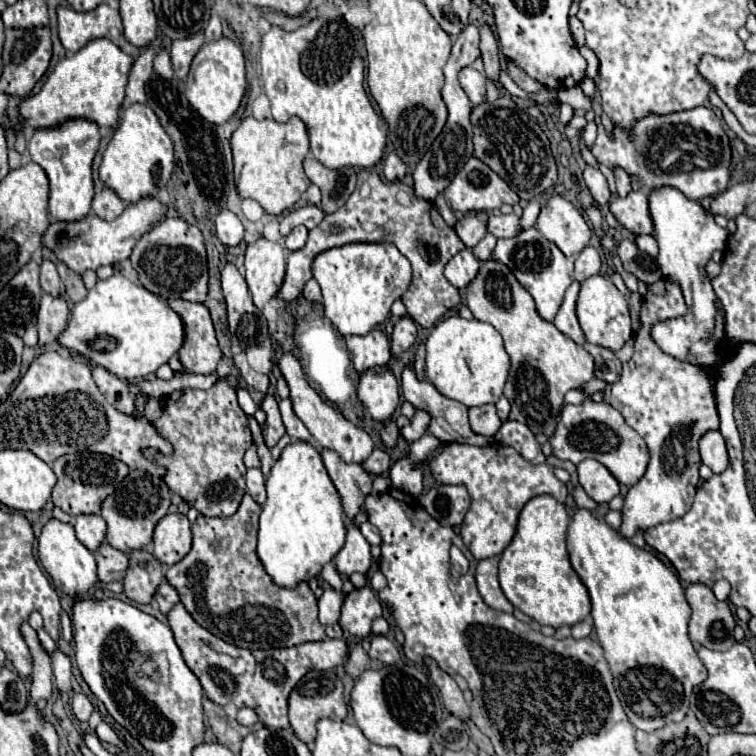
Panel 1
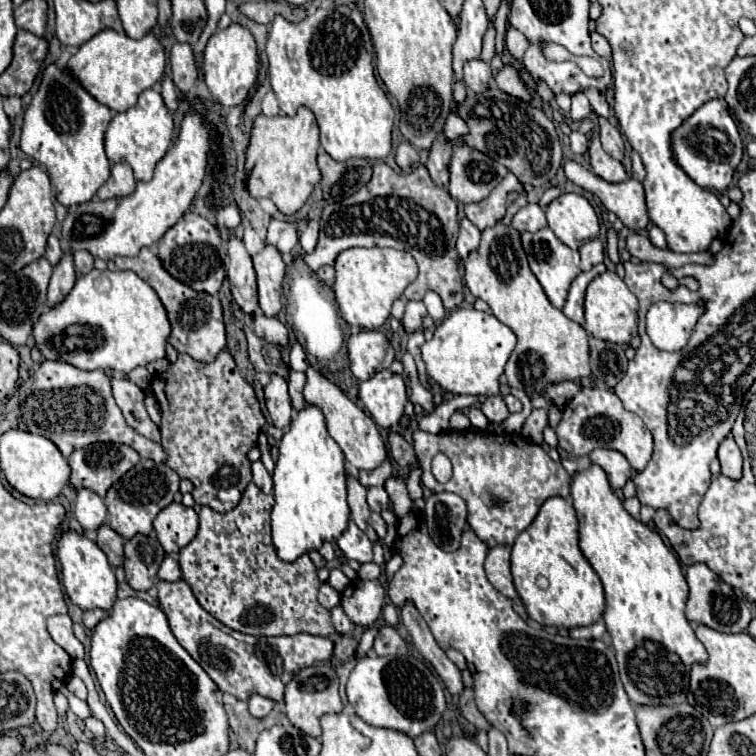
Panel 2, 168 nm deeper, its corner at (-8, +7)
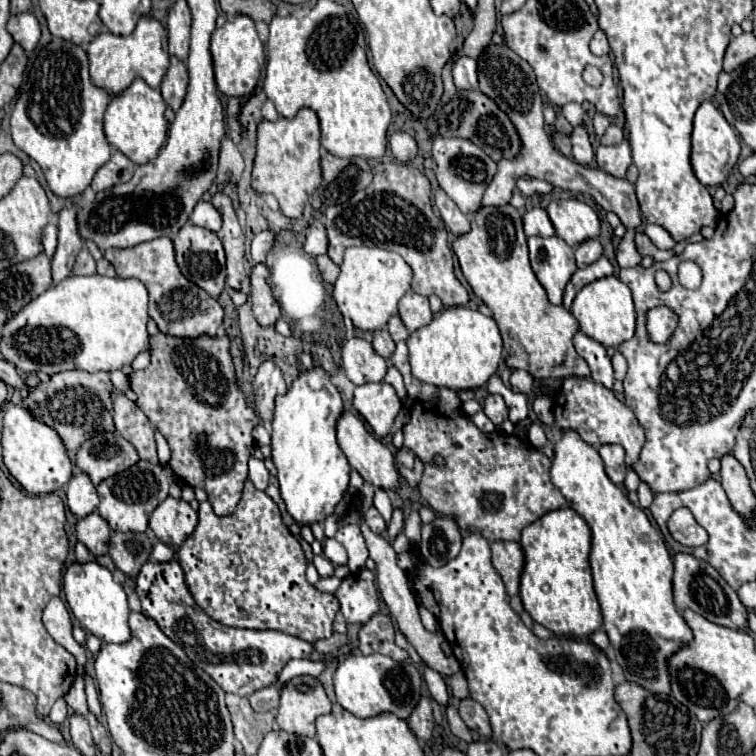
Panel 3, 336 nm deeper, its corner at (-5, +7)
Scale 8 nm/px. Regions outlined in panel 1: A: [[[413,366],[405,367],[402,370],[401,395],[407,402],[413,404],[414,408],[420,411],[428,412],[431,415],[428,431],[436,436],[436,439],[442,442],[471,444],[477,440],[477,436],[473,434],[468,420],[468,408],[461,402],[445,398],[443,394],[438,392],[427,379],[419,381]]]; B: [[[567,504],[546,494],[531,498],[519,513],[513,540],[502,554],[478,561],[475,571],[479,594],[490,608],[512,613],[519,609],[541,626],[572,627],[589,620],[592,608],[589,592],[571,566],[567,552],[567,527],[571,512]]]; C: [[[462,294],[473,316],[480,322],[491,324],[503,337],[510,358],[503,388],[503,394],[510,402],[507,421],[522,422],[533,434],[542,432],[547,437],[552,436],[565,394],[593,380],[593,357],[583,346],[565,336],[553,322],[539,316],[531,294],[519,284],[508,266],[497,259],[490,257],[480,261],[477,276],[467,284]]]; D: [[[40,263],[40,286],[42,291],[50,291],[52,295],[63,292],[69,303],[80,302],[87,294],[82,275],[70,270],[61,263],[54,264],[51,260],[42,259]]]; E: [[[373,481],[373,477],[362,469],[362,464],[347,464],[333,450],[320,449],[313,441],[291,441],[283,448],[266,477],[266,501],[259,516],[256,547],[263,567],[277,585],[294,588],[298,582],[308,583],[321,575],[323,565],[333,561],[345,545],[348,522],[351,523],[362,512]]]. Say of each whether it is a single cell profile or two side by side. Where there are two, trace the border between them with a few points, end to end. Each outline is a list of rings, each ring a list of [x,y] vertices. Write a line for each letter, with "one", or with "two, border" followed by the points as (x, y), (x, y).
A: one
B: two, border (500, 555), (497, 563), (498, 583), (506, 599), (514, 608)
C: one
D: two, border (56, 264), (56, 270), (63, 291)
E: two, border (320, 449), (319, 453), (324, 468), (339, 495), (347, 522)

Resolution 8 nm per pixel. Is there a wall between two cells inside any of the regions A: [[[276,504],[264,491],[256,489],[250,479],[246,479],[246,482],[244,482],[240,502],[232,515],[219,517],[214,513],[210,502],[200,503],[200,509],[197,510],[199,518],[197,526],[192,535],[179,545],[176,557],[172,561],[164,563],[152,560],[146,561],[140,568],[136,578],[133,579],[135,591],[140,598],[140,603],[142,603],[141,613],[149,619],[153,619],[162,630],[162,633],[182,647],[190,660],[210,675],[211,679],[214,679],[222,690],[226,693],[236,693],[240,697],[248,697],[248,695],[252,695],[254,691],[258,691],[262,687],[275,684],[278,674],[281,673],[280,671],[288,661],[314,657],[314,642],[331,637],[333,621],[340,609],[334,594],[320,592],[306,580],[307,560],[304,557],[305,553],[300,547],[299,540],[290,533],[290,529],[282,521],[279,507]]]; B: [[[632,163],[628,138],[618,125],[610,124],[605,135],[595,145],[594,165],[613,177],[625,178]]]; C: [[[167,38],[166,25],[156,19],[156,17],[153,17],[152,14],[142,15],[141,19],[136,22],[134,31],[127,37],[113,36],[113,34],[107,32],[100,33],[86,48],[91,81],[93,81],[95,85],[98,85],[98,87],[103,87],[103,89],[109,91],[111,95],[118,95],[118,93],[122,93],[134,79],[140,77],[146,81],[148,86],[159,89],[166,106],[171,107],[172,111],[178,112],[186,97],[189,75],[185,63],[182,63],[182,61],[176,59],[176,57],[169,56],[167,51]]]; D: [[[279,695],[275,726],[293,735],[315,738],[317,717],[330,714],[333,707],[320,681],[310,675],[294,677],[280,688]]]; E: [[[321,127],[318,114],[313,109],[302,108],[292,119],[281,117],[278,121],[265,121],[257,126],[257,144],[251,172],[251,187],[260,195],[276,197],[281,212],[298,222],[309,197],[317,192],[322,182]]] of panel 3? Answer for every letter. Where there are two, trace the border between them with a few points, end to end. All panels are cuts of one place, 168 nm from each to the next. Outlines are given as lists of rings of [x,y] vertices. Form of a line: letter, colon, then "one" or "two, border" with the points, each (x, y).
A: two, border (176, 557), (189, 593), (215, 620), (228, 626), (281, 630), (312, 644)
B: two, border (625, 137), (615, 144), (597, 143)
C: two, border (170, 56), (169, 65), (162, 77), (159, 88)
D: one
E: one

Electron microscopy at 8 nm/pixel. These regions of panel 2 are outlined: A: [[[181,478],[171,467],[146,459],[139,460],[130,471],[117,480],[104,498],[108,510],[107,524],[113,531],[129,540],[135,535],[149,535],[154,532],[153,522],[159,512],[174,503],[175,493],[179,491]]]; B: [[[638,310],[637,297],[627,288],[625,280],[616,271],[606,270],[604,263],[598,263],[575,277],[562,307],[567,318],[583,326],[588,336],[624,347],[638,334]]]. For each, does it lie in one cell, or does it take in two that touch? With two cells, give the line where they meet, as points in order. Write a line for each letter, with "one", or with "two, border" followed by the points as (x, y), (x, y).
A: one
B: two, border (606, 270), (599, 273), (586, 287), (583, 300), (583, 325)

